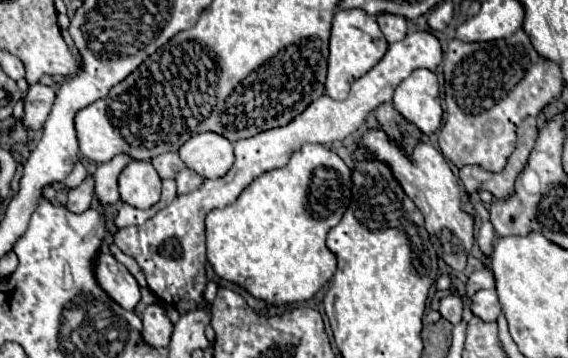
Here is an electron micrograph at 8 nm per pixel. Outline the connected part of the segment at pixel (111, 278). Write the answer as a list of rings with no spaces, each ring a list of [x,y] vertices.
[[[101,249],[93,261],[93,273],[101,289],[105,289],[113,301],[117,301],[123,309],[133,311],[141,299],[141,287],[125,265],[121,265],[109,251]]]

